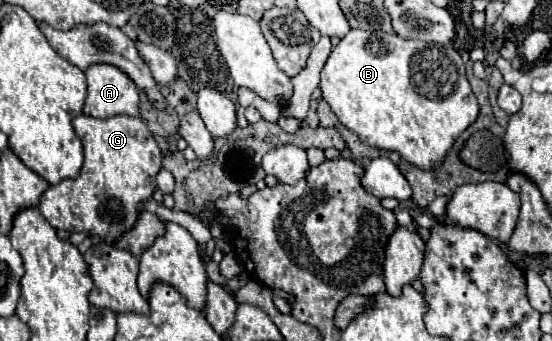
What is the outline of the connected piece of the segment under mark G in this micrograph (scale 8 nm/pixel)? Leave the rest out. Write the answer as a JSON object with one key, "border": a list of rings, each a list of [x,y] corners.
{"border":[[[81,114],[73,120],[73,128],[85,150],[81,174],[49,186],[41,196],[39,212],[57,230],[85,232],[91,238],[115,244],[139,220],[139,206],[153,196],[163,154],[141,118],[121,114],[99,120]]]}

